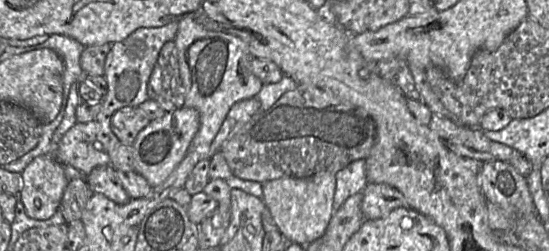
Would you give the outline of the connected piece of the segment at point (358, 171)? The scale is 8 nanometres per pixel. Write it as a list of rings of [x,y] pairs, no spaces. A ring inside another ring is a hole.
[[[366,159],[351,162],[335,174],[336,189],[333,201],[334,211],[352,195],[361,193],[368,184],[366,177]]]

